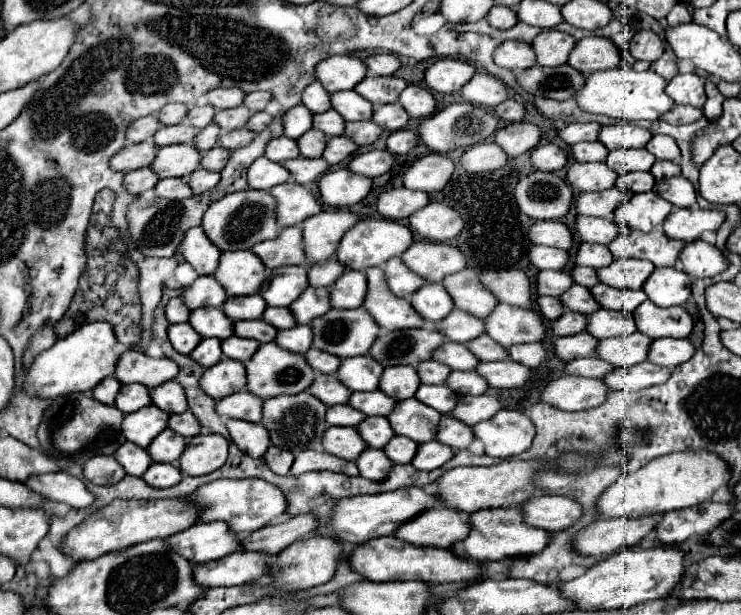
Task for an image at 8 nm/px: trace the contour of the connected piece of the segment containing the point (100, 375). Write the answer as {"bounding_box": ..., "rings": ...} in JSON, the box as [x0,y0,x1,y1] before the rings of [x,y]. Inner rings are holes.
{"bounding_box":[26,323,122,399],"rings":[[[86,323],[76,329],[72,335],[58,339],[48,351],[40,353],[28,375],[26,375],[26,391],[34,397],[56,399],[66,393],[84,393],[92,391],[102,379],[114,377],[116,363],[122,355],[122,347],[114,335],[114,327],[110,323]]]}

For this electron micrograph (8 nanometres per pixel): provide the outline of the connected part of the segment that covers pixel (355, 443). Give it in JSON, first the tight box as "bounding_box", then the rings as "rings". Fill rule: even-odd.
{"bounding_box":[322,427,366,461],"rings":[[[328,427],[322,437],[322,445],[328,453],[346,461],[356,461],[366,449],[366,443],[362,443],[362,437],[352,427]]]}

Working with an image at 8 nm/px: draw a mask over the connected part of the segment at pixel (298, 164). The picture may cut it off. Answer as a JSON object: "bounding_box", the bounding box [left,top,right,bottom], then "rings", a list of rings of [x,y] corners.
{"bounding_box":[282,157,328,185],"rings":[[[298,157],[298,159],[290,159],[286,163],[282,163],[290,173],[292,173],[292,179],[296,183],[302,183],[302,185],[308,185],[312,181],[316,181],[322,173],[328,171],[328,163],[326,159],[308,159],[308,157]]]}

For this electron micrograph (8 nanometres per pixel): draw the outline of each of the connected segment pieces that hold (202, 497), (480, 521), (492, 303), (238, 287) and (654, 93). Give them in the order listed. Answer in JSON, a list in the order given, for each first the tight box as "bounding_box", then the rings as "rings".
[{"bounding_box":[188,479,286,533],"rings":[[[218,479],[200,487],[188,499],[204,507],[200,513],[202,521],[226,521],[234,533],[258,531],[258,527],[266,527],[272,519],[286,513],[284,493],[262,479]]]},{"bounding_box":[452,507,550,561],"rings":[[[520,507],[512,509],[482,509],[468,515],[470,535],[464,541],[452,545],[456,555],[472,557],[474,561],[500,561],[506,557],[524,557],[540,553],[550,543],[550,533],[532,527],[524,521],[524,511]]]},{"bounding_box":[442,267,498,319],"rings":[[[466,267],[442,279],[442,285],[450,293],[458,309],[484,319],[486,315],[490,315],[490,311],[494,311],[494,307],[498,305],[498,299],[494,299],[494,295],[490,295],[490,291],[482,287],[482,281],[478,279],[478,275],[480,275],[478,271]]]},{"bounding_box":[214,251,266,297],"rings":[[[224,251],[214,277],[230,297],[254,295],[266,281],[266,267],[252,251]]]},{"bounding_box":[576,67,676,121],"rings":[[[616,67],[608,71],[596,71],[586,77],[586,85],[578,91],[576,101],[588,113],[630,113],[630,115],[612,115],[614,119],[636,121],[636,119],[660,119],[662,113],[670,111],[676,103],[664,91],[666,79],[652,71],[632,71],[630,67]]]}]

